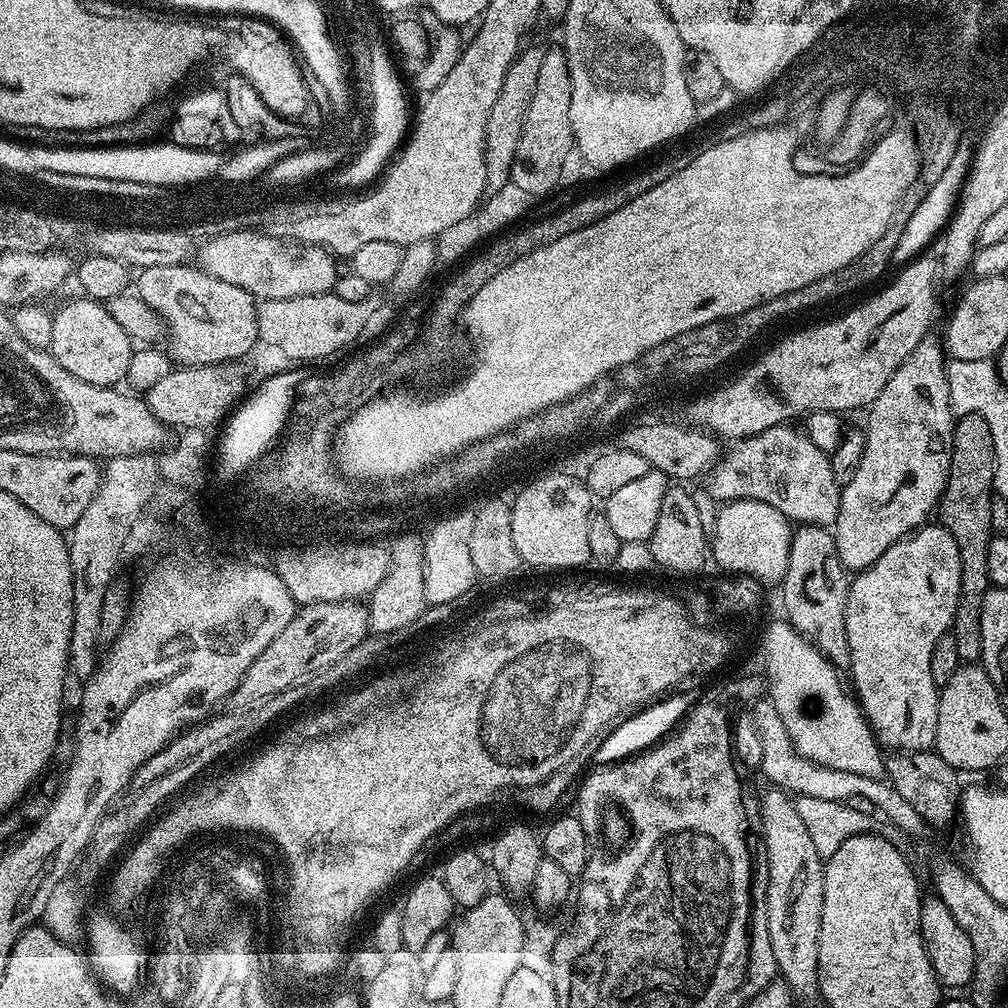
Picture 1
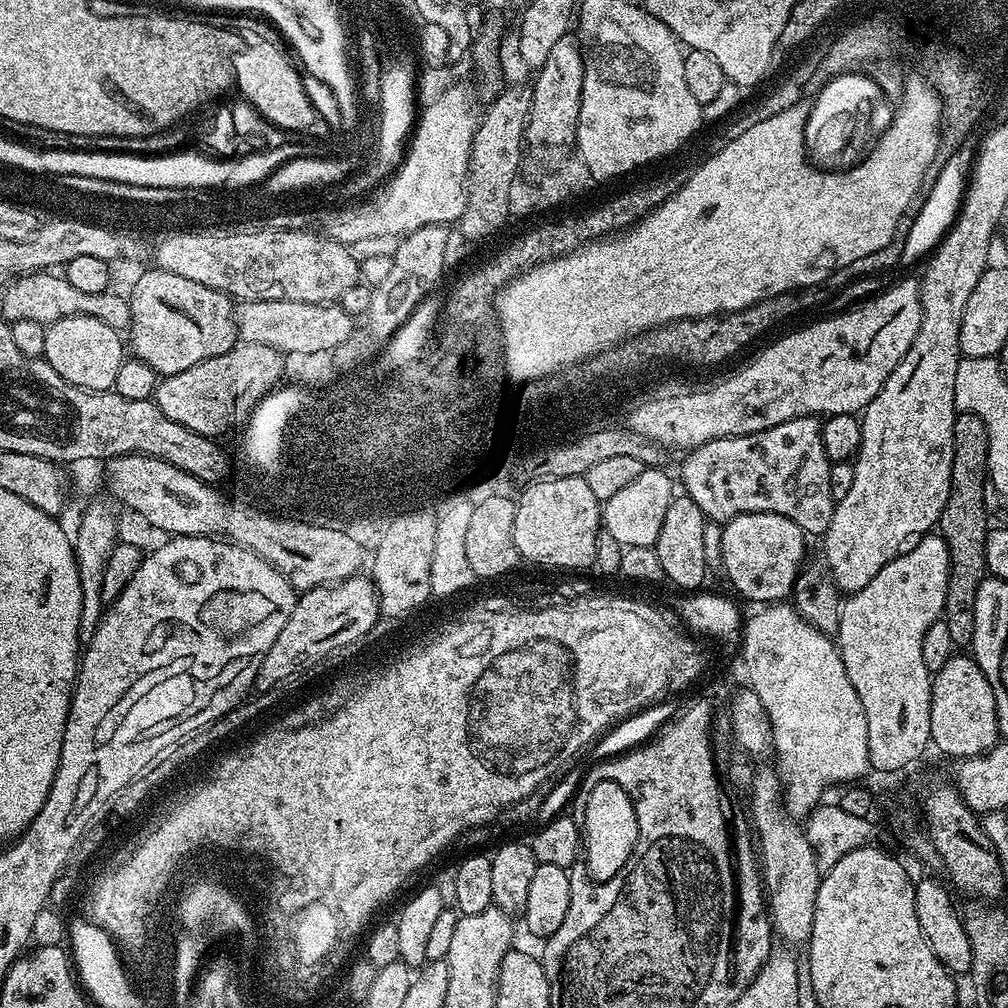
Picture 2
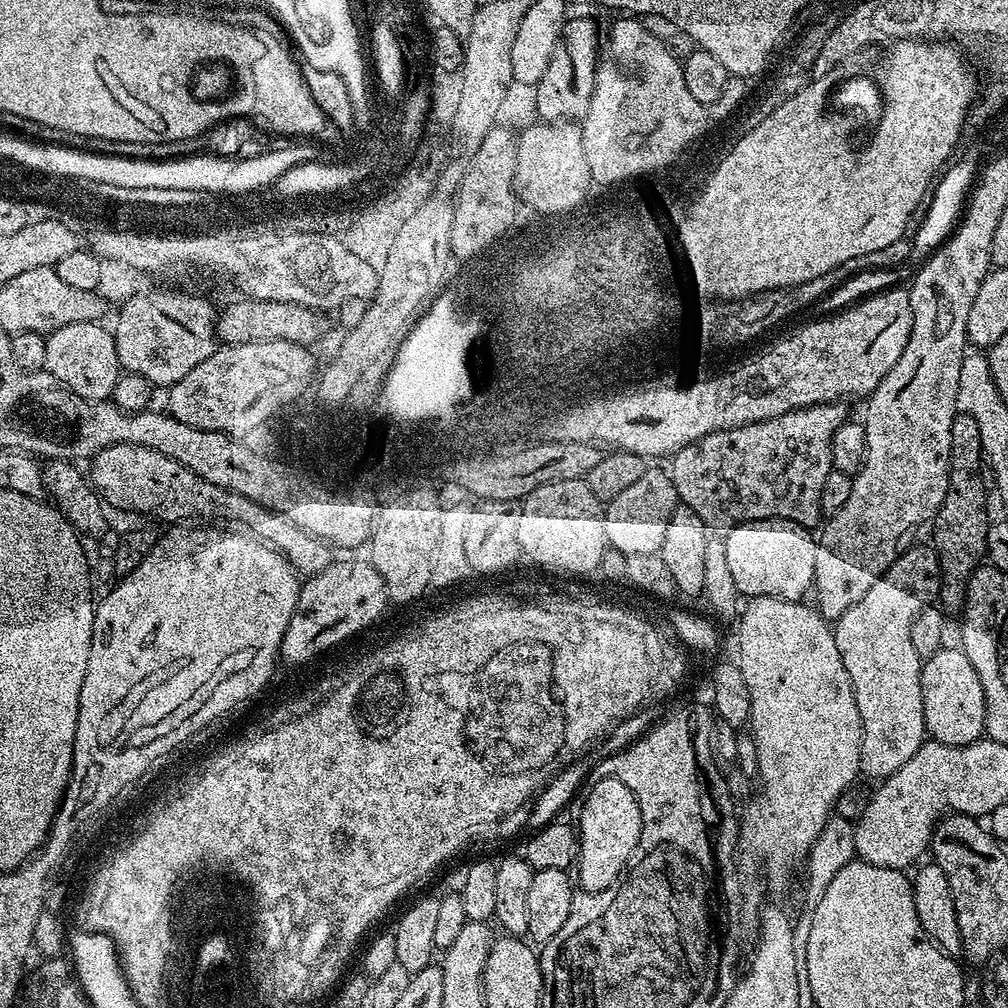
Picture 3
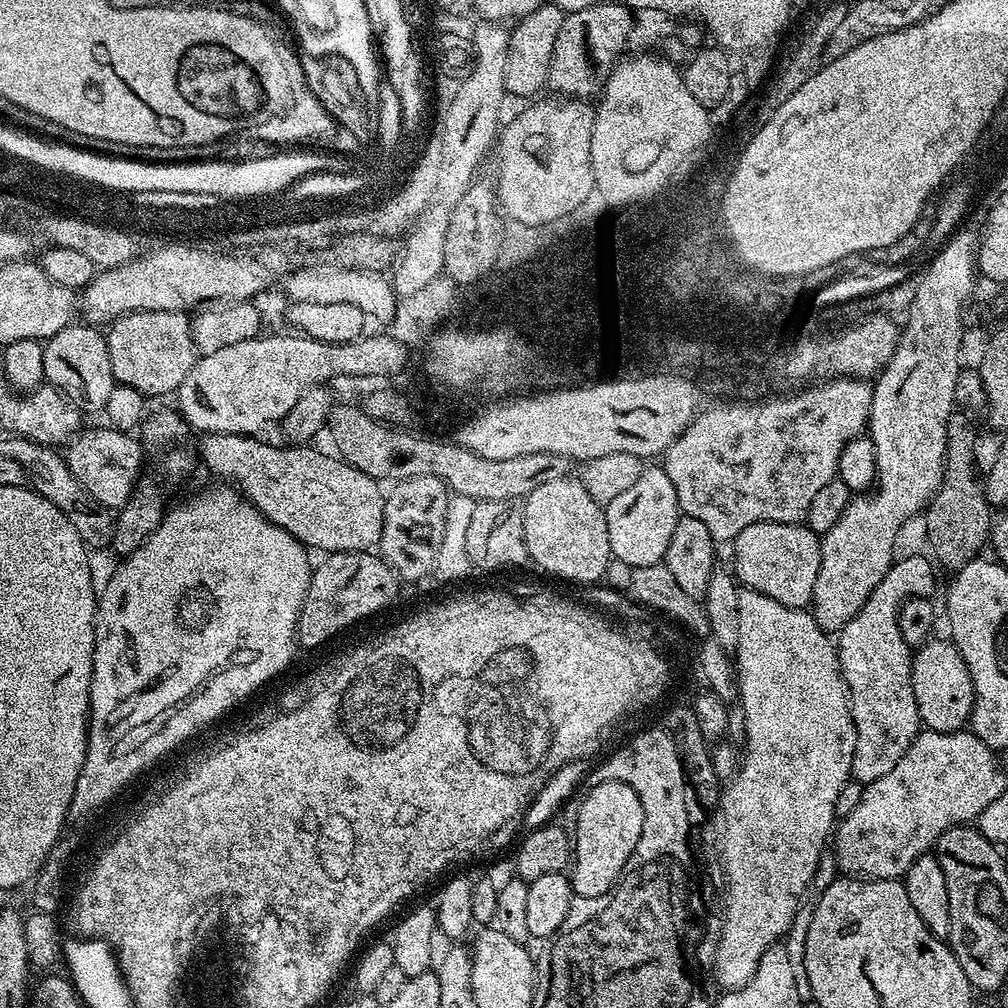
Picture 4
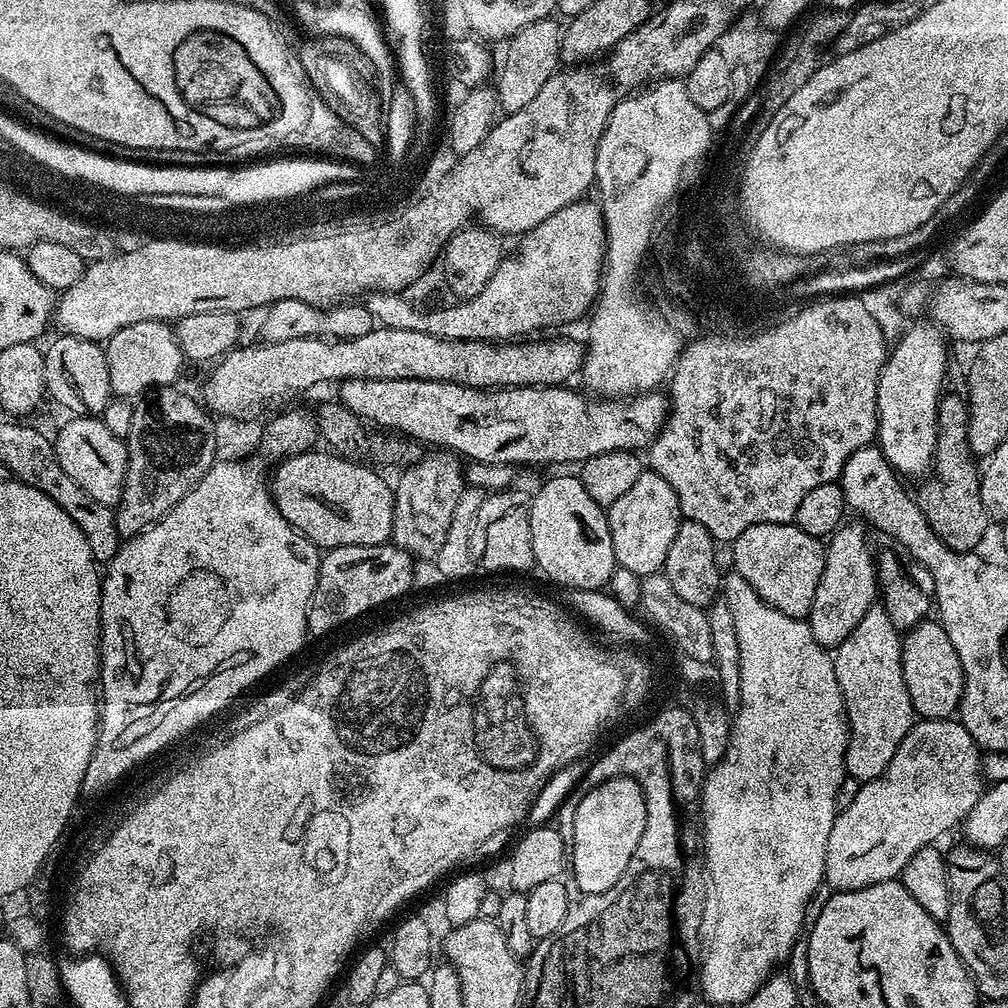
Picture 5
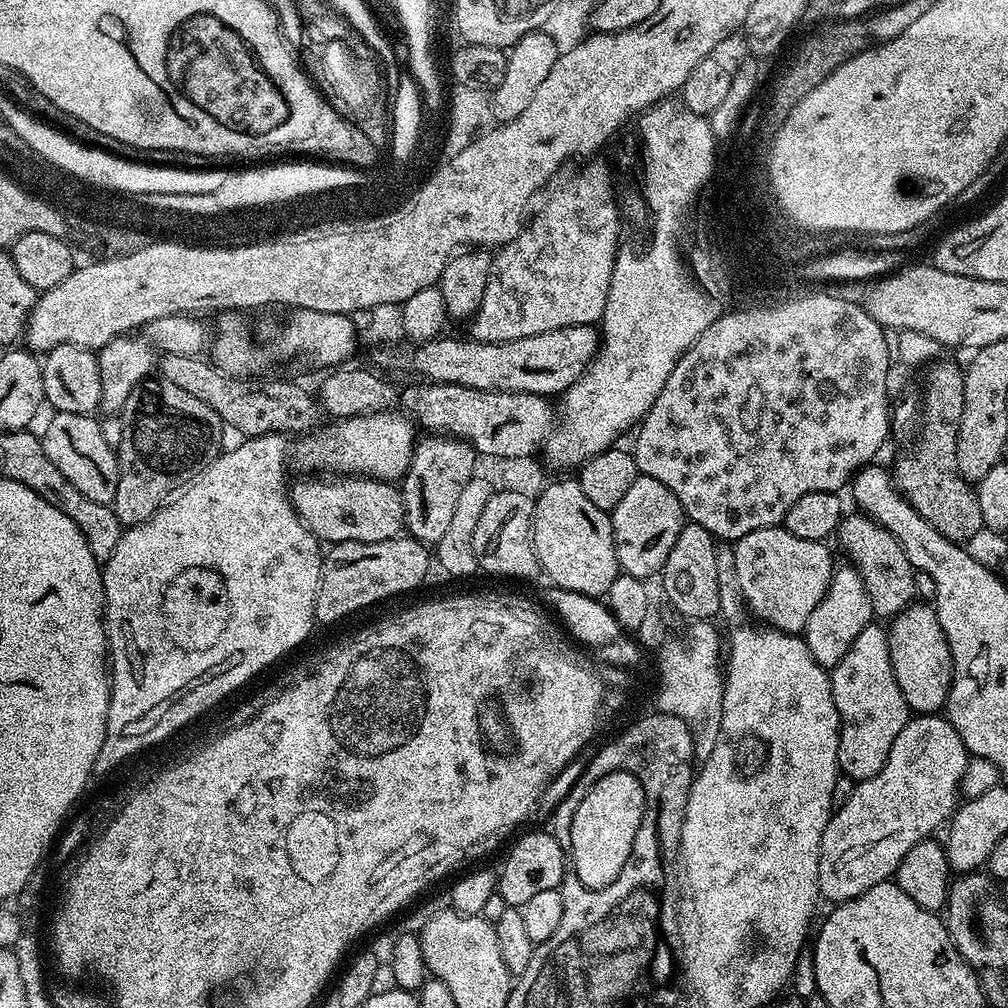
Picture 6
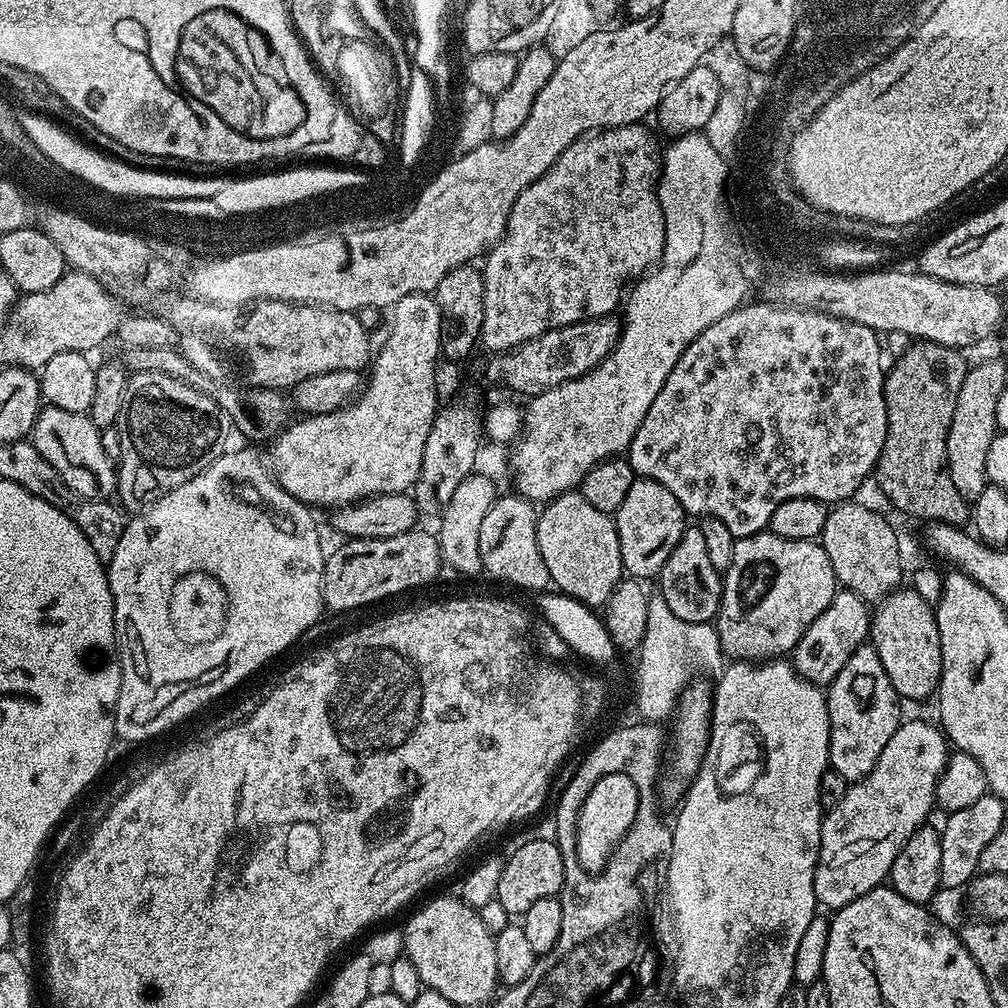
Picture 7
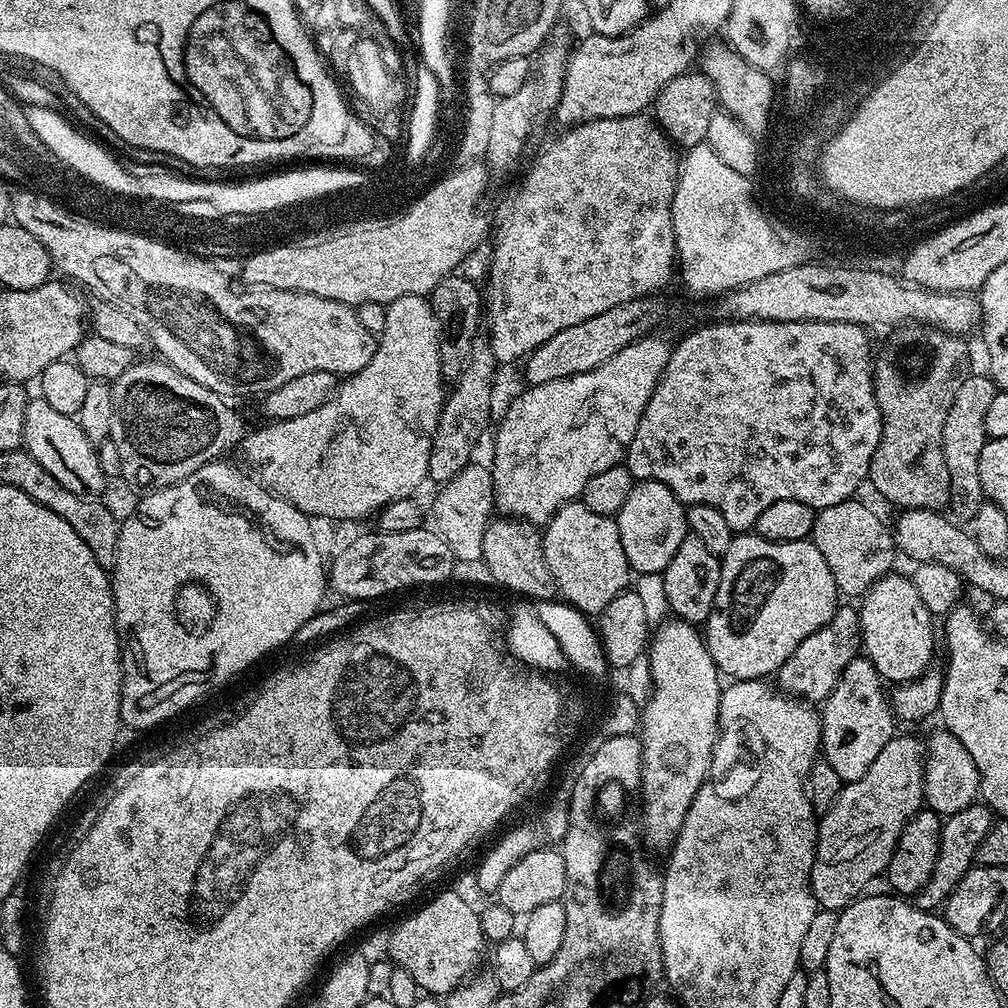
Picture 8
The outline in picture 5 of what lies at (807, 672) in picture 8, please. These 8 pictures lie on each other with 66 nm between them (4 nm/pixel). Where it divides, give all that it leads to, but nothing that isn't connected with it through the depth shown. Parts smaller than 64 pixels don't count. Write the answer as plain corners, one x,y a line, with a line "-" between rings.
855,523
841,524
827,541
824,573
818,582
818,590
814,590
814,602
806,617
814,638
829,650
835,650
850,635
854,626
873,611
872,603
878,600
876,560
868,541
869,529
863,523

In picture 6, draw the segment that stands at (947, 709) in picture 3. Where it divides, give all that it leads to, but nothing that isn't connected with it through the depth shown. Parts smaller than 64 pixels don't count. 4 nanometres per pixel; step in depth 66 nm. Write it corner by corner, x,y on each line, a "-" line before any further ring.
913,602
891,617
888,628
888,660
894,678
916,714
936,714
947,705
952,685
952,655
936,617
936,609
928,602

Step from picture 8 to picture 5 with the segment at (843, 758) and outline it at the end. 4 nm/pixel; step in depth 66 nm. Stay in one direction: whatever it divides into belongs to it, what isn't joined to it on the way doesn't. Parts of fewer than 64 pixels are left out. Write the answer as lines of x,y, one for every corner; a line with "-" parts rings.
871,615
862,618
858,626
834,650
834,674
838,678
838,686
844,699
844,713
848,716
850,739
844,755
844,770
855,780
866,781
878,778
890,766
890,758
894,758
894,750
906,738
912,729
914,713
910,702
910,690
906,690
906,678
899,666
883,668
880,664
872,664
872,619

